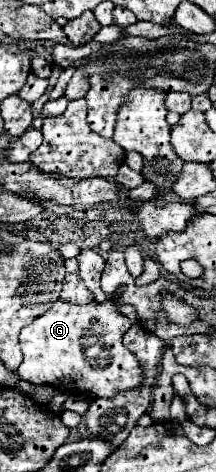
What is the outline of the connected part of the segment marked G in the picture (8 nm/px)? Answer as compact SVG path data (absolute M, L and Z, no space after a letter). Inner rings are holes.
M59 299L49 311L21 329L19 343L23 349L23 363L17 375L35 385L53 385L65 395L81 395L85 399L113 399L129 389L139 389L145 379L143 369L137 357L121 341L129 327L129 317L119 313L113 299L87 305L73 305ZM85 333L97 333L97 337L101 337L101 345L109 349L109 365L89 365L89 361L85 361L85 353L81 353L81 337L85 337Z

